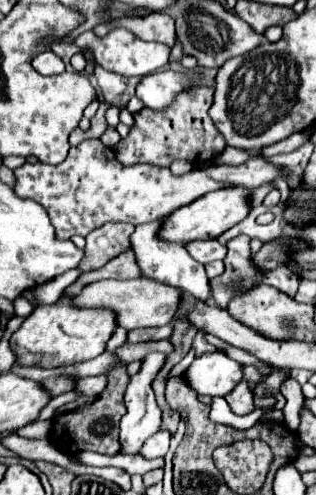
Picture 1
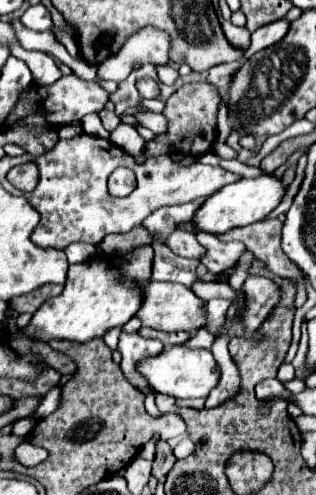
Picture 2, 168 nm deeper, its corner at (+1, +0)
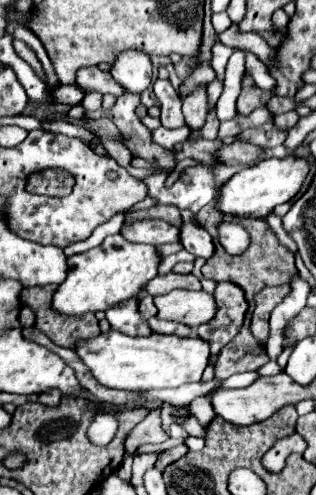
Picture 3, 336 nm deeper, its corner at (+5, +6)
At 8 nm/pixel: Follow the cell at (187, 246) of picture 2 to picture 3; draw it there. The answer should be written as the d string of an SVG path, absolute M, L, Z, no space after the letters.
M138 220L132 226L124 226L122 234L130 242L144 242L152 246L180 242L180 230L164 220Z

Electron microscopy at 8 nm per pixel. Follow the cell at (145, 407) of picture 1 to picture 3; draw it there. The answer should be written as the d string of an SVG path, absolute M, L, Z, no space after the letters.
M128 300L128 304L120 304L120 308L110 308L106 312L106 320L110 326L126 336L148 336L152 330L138 314L138 300Z

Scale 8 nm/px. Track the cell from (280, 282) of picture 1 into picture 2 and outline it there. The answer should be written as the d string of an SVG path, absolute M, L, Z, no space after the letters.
M248 276L242 290L244 298L248 298L248 306L240 310L240 318L244 318L248 330L256 330L280 300L280 288L264 276Z

